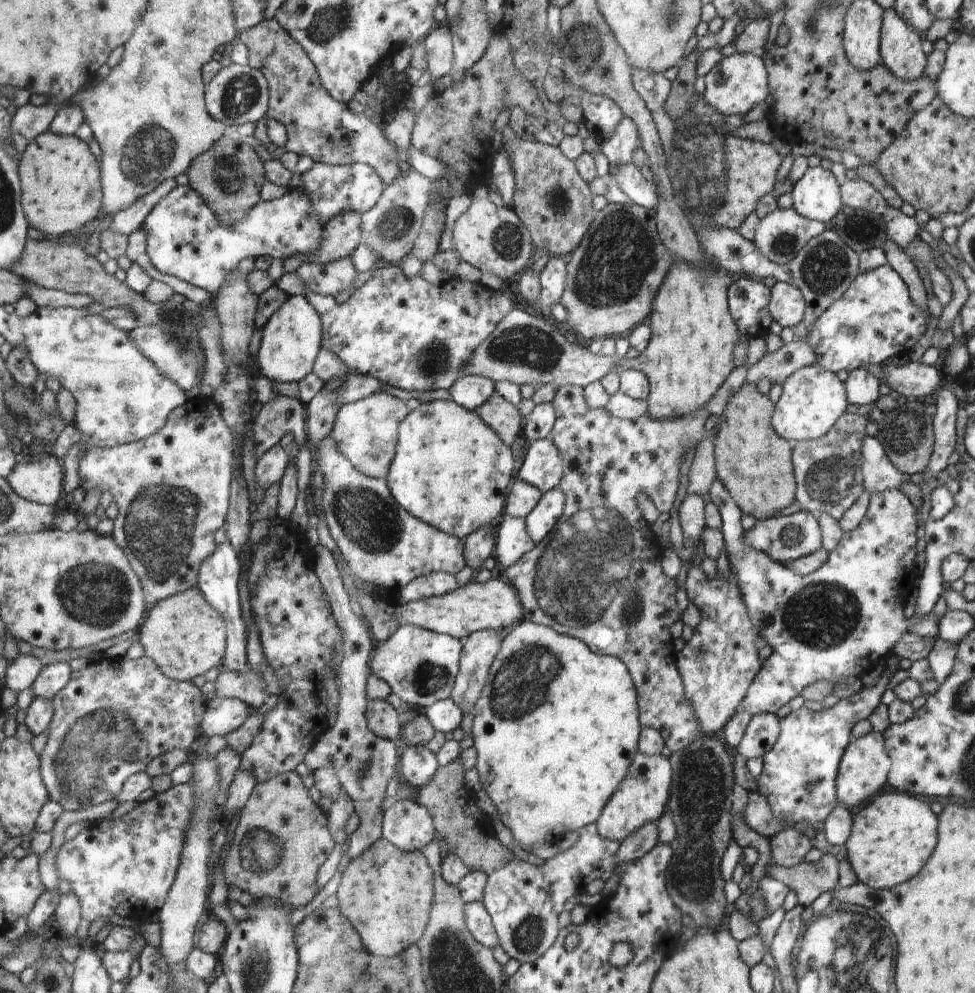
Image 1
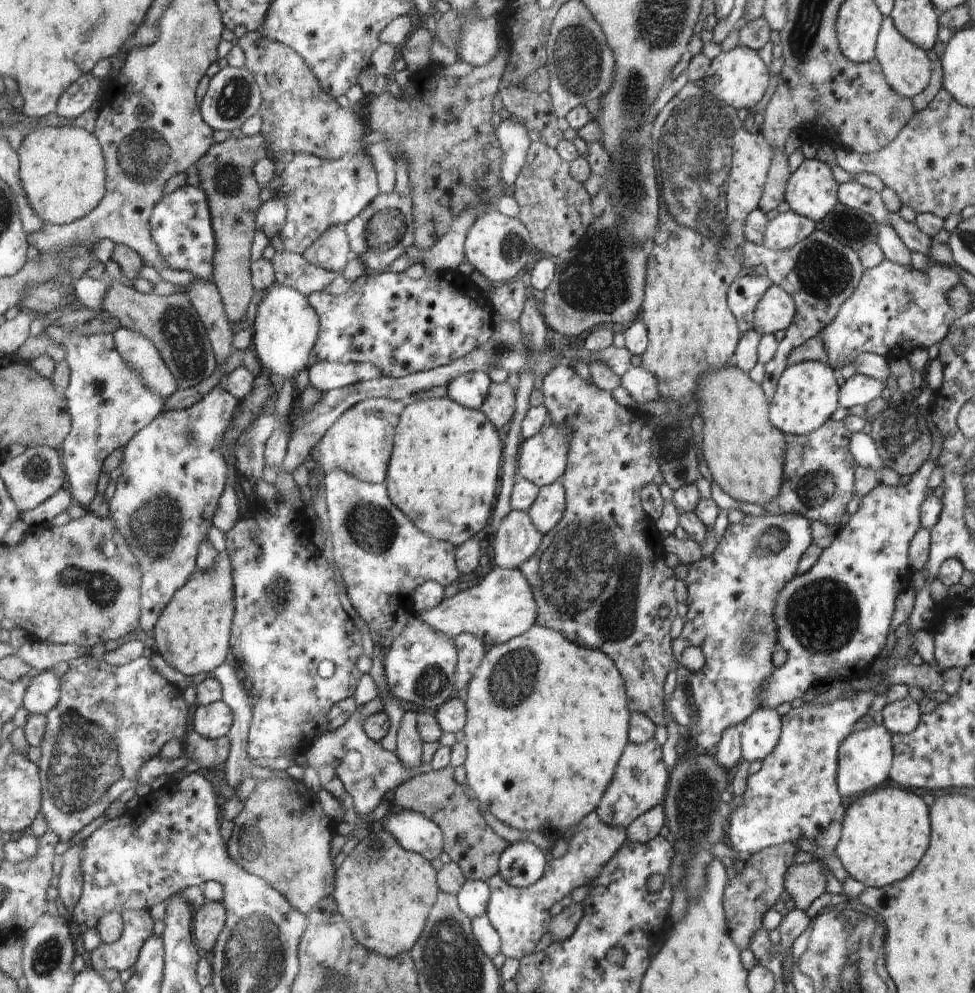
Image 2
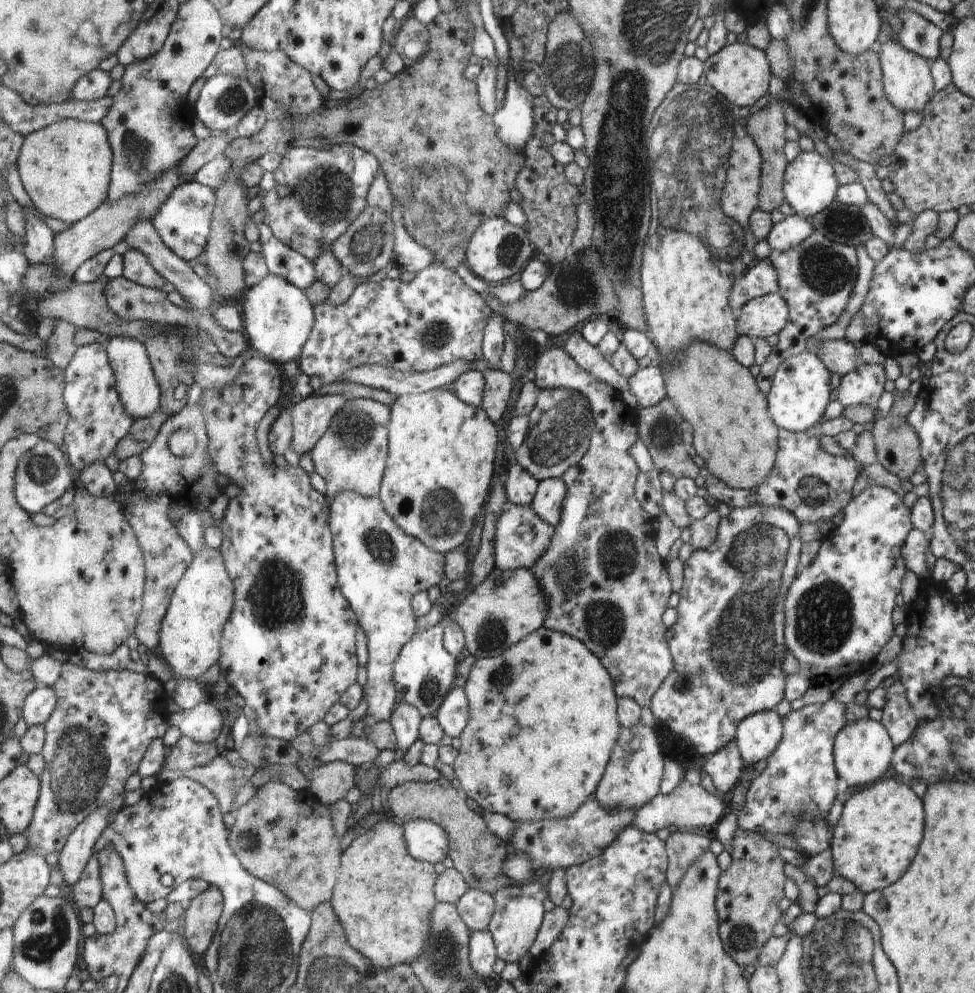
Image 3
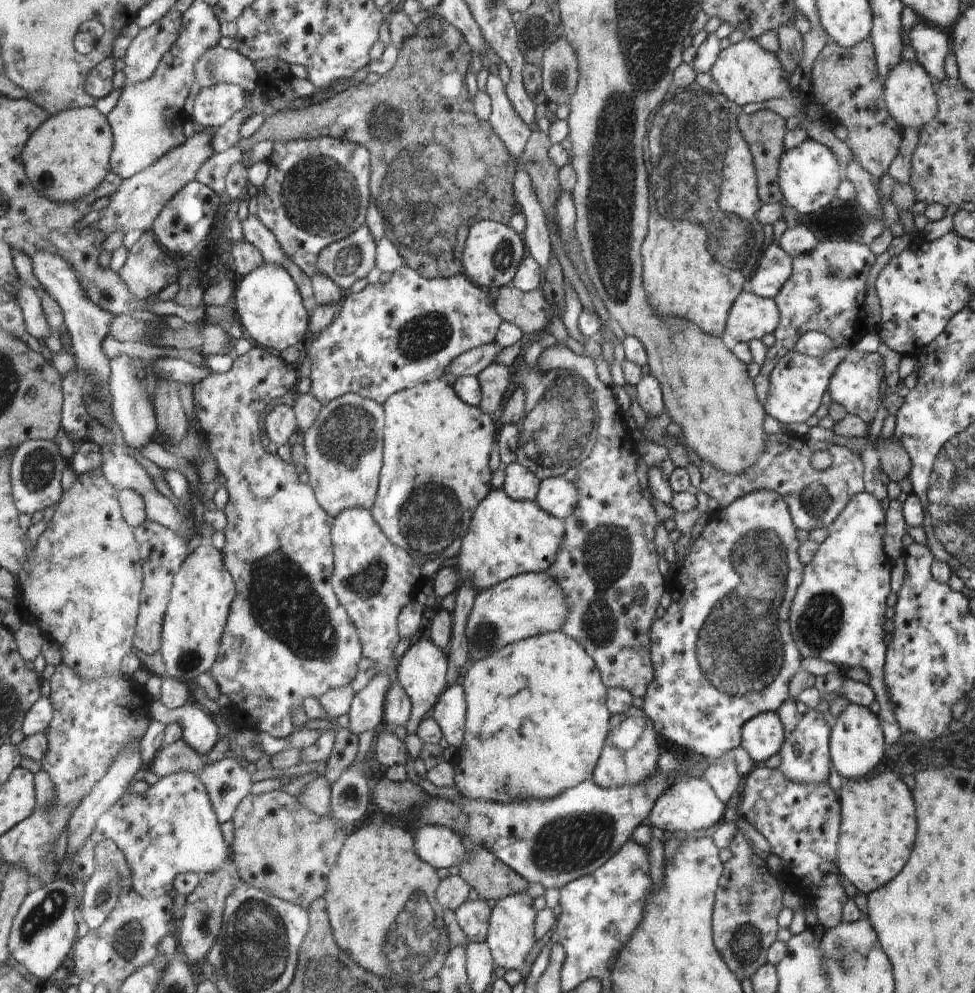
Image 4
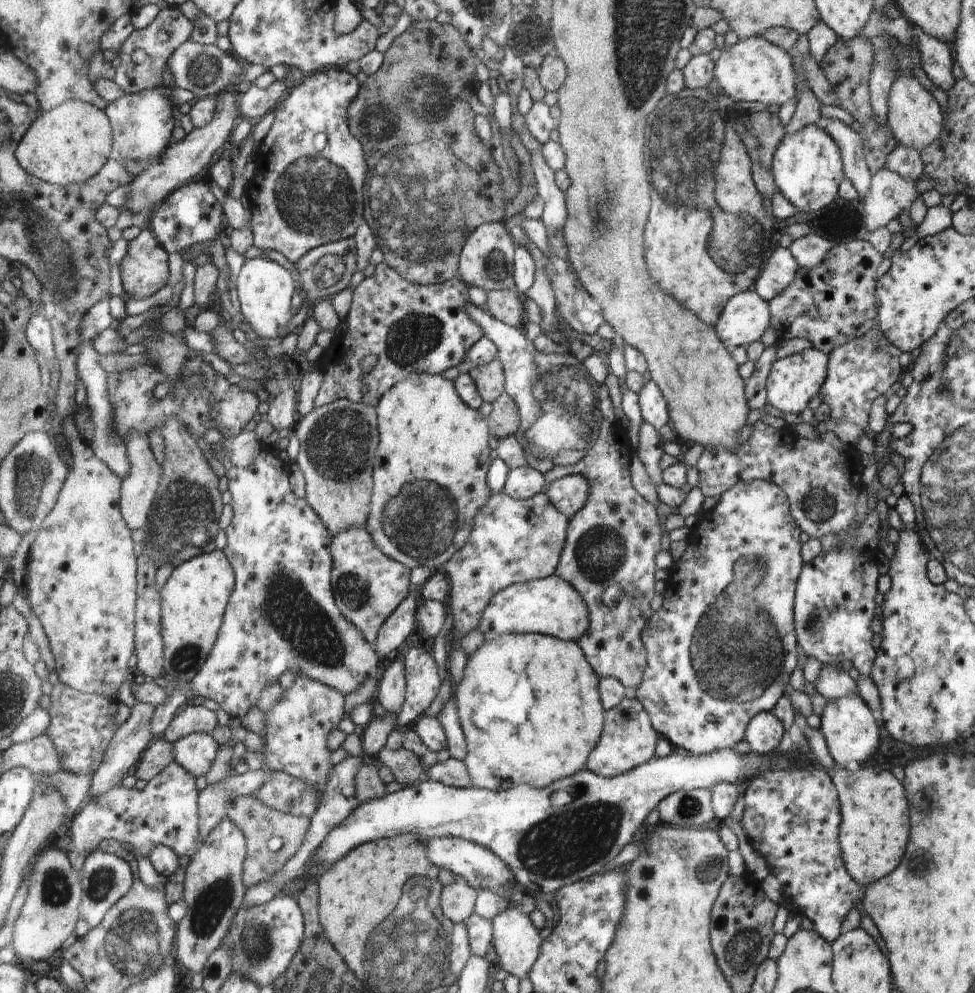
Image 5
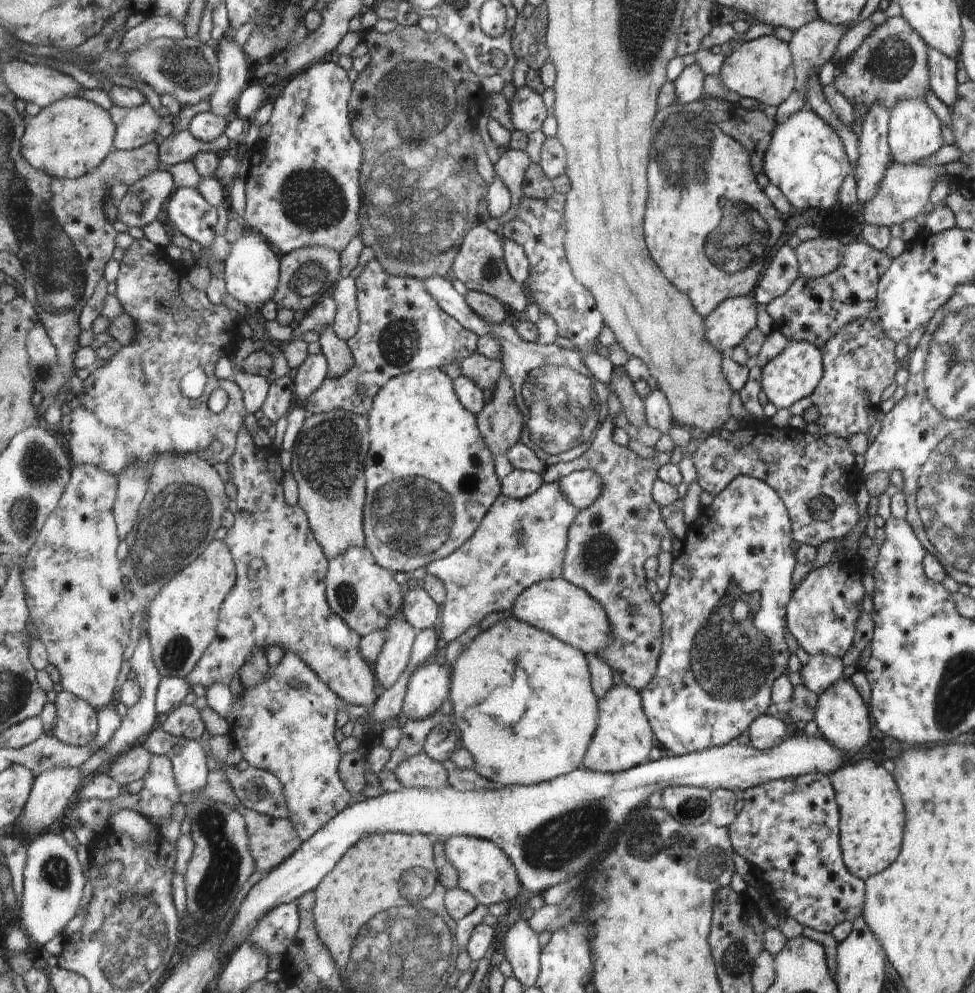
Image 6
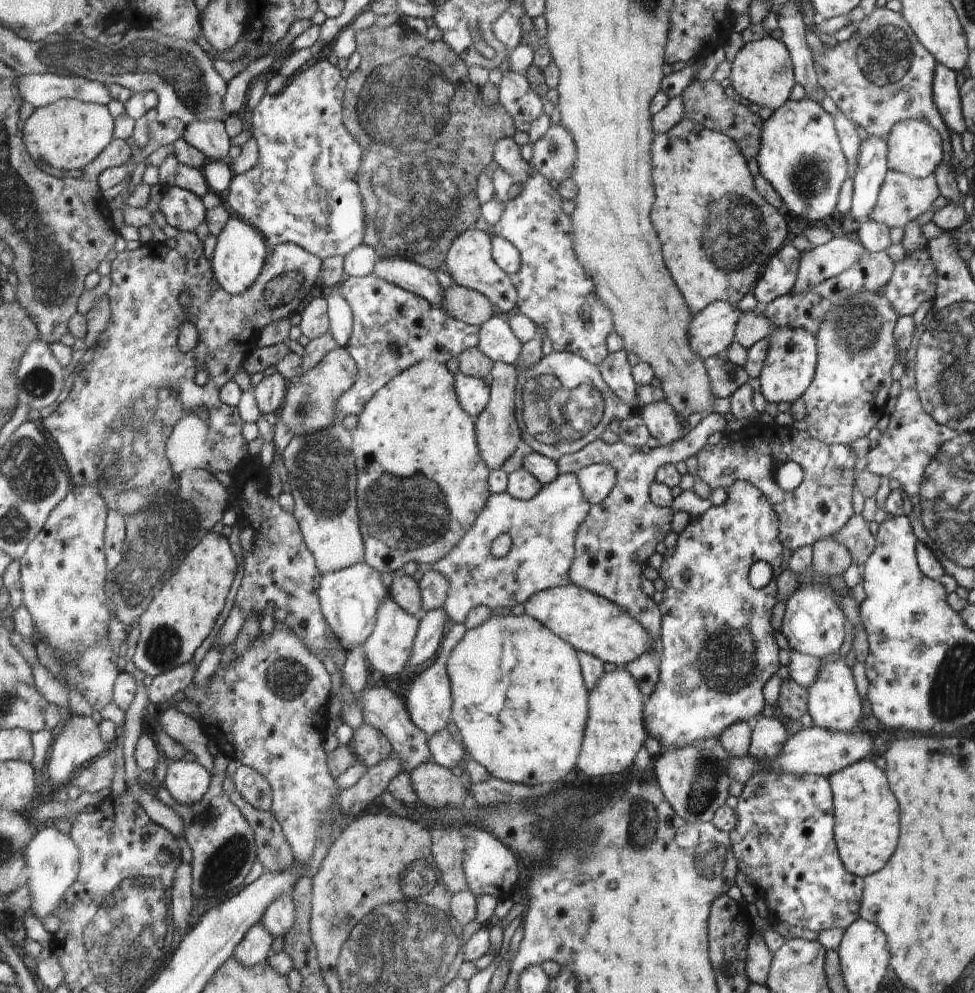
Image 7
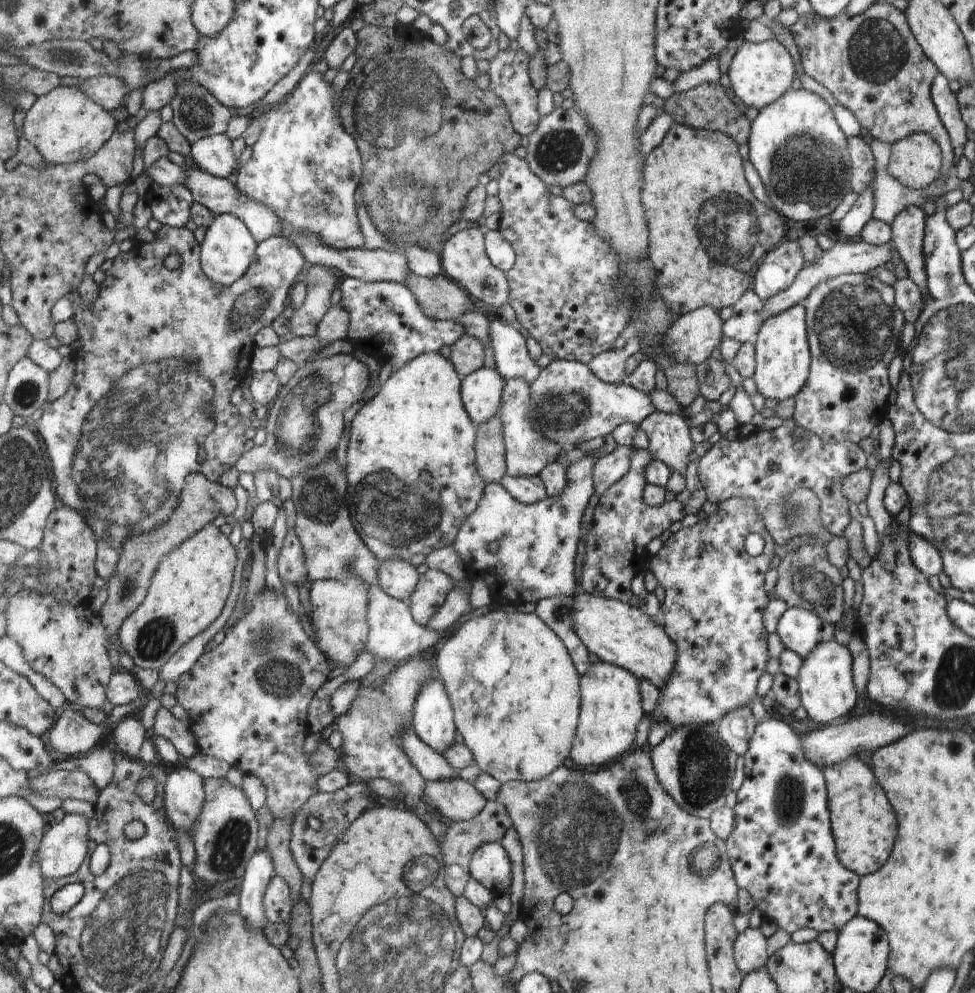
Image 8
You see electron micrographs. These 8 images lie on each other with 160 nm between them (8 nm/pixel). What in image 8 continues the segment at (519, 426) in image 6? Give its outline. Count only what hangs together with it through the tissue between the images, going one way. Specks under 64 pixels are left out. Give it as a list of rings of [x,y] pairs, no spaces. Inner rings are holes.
[[[499,412],[479,426],[476,460],[480,476],[488,483],[500,483],[506,475],[505,444]]]

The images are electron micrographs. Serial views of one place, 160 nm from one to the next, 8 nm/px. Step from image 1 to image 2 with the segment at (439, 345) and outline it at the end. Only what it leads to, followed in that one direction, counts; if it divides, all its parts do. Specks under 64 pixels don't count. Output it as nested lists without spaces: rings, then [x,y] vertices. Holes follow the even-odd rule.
[[[458,269],[432,272],[419,280],[412,280],[402,272],[369,271],[354,280],[342,295],[316,292],[307,300],[319,314],[319,340],[311,352],[311,364],[316,362],[342,362],[346,364],[374,364],[382,377],[402,378],[422,371],[431,371],[467,356],[493,336],[496,313],[486,293]]]

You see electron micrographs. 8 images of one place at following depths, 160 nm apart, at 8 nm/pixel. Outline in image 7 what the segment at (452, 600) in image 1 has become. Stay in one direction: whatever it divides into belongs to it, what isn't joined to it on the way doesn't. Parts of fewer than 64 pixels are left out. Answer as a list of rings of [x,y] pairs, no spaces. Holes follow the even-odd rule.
[[[572,582],[567,587],[554,587],[532,596],[525,603],[525,613],[547,625],[578,651],[598,657],[603,663],[626,667],[639,656],[650,653],[655,646],[648,628],[644,628],[626,609]]]

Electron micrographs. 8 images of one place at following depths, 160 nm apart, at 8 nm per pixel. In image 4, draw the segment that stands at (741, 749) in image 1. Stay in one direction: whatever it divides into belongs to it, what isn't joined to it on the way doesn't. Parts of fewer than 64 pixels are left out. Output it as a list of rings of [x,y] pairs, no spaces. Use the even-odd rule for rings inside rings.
[[[765,712],[743,727],[740,746],[748,752],[754,763],[768,760],[768,756],[781,749],[780,744],[785,741],[784,731],[778,713]],[[756,766],[745,775],[741,785],[740,815],[770,844],[786,872],[795,874],[804,886],[810,886],[819,922],[819,930],[838,927],[849,899],[836,866],[840,804],[828,781],[801,783],[789,779],[780,769]]]

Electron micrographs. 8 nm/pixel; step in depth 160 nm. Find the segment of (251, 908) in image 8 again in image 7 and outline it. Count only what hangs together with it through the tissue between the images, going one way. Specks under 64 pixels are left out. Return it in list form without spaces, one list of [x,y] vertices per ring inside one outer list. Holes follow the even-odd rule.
[[[257,920],[235,948],[235,959],[243,965],[255,965],[266,961],[272,953],[272,940],[273,936],[263,925],[263,920]]]

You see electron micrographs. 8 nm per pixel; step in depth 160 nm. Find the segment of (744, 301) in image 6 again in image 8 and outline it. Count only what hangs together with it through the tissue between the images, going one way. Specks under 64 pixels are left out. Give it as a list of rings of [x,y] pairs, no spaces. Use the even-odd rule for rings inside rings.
[[[698,307],[672,321],[660,344],[676,362],[699,365],[721,341],[722,323],[715,308]]]

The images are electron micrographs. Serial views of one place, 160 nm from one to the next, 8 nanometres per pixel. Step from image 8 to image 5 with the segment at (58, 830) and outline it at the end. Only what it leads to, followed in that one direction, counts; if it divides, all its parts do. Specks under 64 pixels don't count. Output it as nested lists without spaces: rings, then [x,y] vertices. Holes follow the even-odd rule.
[[[56,845],[41,851],[36,868],[32,870],[33,881],[26,904],[15,924],[15,935],[11,944],[18,964],[29,968],[33,962],[42,962],[54,956],[62,944],[77,930],[83,901],[82,871],[76,870],[68,852]]]

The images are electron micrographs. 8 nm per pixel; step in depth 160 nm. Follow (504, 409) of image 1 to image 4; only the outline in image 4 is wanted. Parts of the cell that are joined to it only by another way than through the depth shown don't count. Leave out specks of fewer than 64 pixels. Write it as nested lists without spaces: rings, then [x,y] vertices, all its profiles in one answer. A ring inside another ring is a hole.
[[[492,363],[477,374],[477,379],[482,388],[482,402],[479,407],[488,415],[495,415],[502,408],[504,392],[510,386],[510,372],[506,366]]]

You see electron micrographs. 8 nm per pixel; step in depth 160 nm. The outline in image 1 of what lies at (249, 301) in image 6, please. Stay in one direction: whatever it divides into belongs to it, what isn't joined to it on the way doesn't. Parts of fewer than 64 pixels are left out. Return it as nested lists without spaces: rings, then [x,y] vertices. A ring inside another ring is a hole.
[[[304,295],[290,296],[288,302],[284,302],[263,327],[260,350],[255,361],[260,365],[260,374],[270,381],[299,383],[314,371],[322,345],[322,318],[308,304]]]

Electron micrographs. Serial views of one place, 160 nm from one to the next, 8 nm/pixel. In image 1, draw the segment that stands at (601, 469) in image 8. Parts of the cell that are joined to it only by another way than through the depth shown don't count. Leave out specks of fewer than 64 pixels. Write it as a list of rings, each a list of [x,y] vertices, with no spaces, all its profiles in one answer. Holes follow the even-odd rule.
[[[560,488],[543,494],[543,499],[531,515],[526,516],[528,536],[531,536],[534,544],[539,544],[546,534],[551,533],[558,522],[558,518],[563,514],[565,506],[565,496]]]

